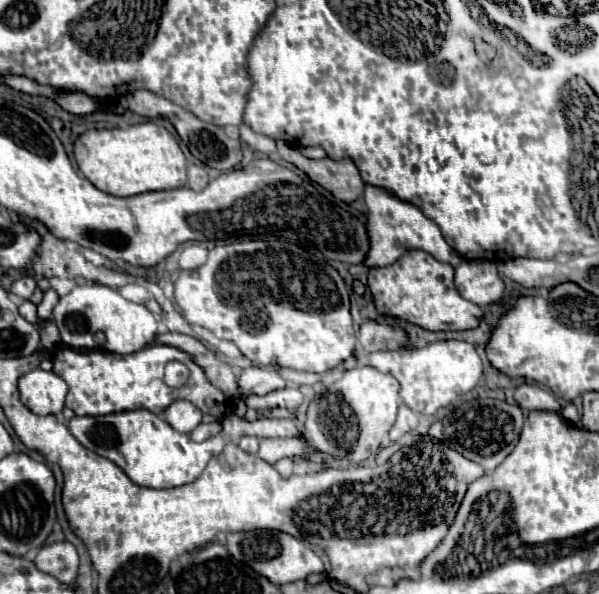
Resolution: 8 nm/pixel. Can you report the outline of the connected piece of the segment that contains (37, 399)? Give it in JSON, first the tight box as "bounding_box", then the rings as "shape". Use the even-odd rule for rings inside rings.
{"bounding_box":[19,368,69,416],"shape":[[[35,368],[19,378],[21,402],[39,416],[59,414],[65,404],[65,396],[69,392],[65,380],[55,372],[45,372]]]}

